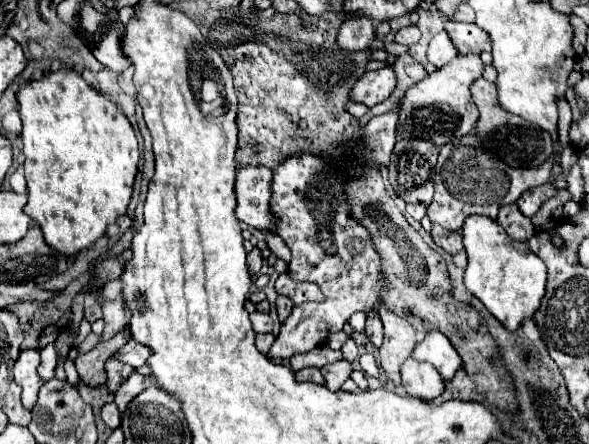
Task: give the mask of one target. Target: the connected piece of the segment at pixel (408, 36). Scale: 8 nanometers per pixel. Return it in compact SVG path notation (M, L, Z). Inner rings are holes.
M407 26L407 28L401 28L397 34L395 34L395 42L397 44L403 44L403 46L413 46L419 42L419 28L417 26Z

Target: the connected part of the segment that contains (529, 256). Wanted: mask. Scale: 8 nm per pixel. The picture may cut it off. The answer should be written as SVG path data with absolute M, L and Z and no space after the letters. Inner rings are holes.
M469 216L463 224L463 246L469 256L465 286L485 308L509 330L517 330L525 318L531 318L545 294L547 268L525 242L507 236L501 224L489 216Z

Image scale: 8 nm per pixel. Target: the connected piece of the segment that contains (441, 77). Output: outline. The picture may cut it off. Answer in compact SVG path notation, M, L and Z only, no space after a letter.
M465 54L451 60L447 66L435 70L425 76L421 82L407 88L405 96L399 102L399 124L397 138L399 140L433 140L437 150L453 140L461 140L461 136L473 132L477 122L477 106L471 100L469 84L481 78L483 62L477 54Z

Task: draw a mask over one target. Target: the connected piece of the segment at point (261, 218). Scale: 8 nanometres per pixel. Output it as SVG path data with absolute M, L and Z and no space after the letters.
M243 166L237 170L235 194L237 194L237 218L257 230L273 230L273 218L269 210L273 172L265 166Z

